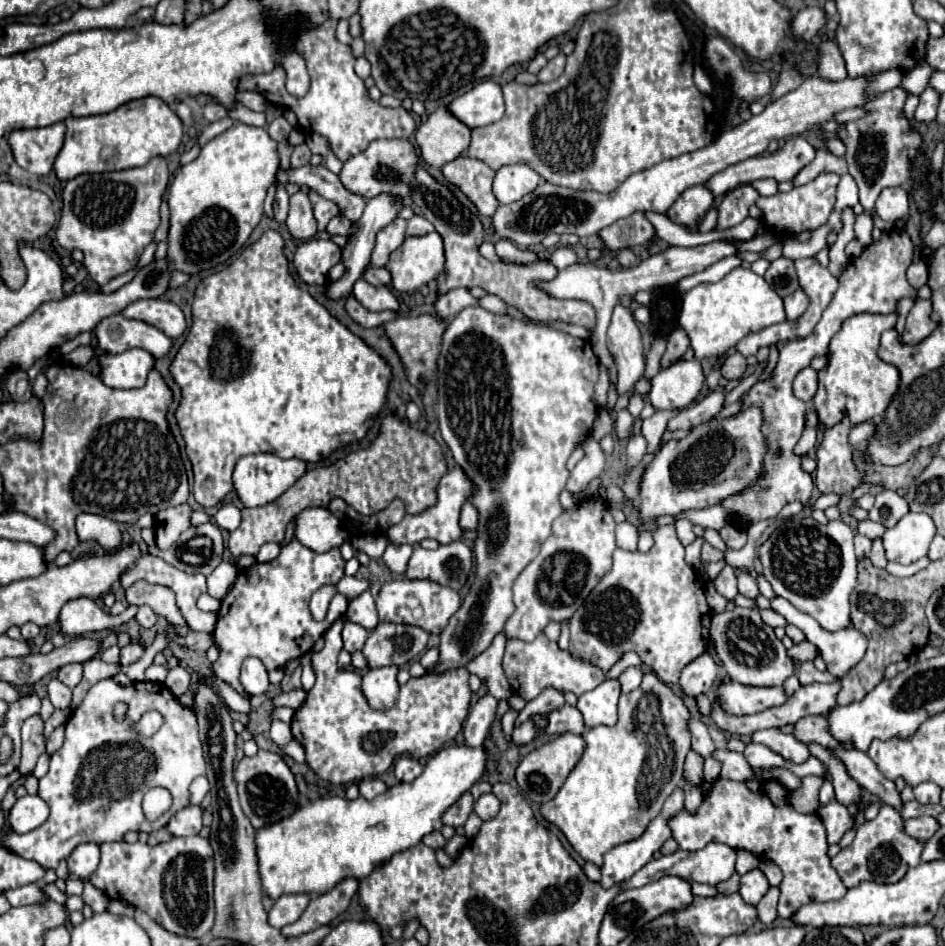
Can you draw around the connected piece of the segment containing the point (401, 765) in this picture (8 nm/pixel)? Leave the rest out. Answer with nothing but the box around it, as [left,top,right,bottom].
[394,757,422,781]

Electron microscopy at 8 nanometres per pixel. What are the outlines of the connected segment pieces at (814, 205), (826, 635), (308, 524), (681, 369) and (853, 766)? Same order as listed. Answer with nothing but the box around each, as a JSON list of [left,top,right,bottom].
[[756,173,840,237],[772,597,868,679],[296,509,346,553],[648,359,704,409],[830,747,900,807]]

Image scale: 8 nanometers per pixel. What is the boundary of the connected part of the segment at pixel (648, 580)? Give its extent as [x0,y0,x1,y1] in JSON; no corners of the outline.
[570,525,708,685]

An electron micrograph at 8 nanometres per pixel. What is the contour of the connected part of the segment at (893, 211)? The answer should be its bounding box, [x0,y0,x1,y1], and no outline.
[876,187,908,221]

